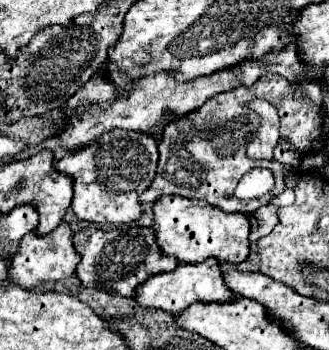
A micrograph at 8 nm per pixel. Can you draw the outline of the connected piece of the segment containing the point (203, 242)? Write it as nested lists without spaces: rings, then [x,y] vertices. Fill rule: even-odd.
[[[163,196],[153,206],[155,212],[155,236],[159,248],[167,254],[175,254],[181,262],[199,264],[207,258],[217,258],[219,262],[239,264],[249,254],[250,222],[246,214],[227,214],[215,206],[201,200],[191,200],[183,196]]]

